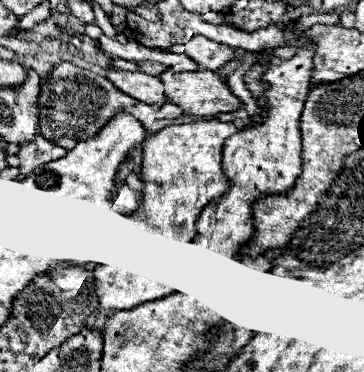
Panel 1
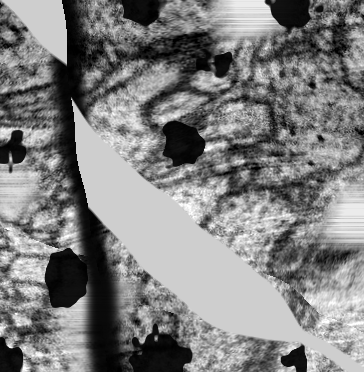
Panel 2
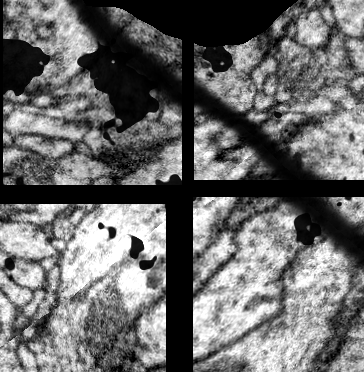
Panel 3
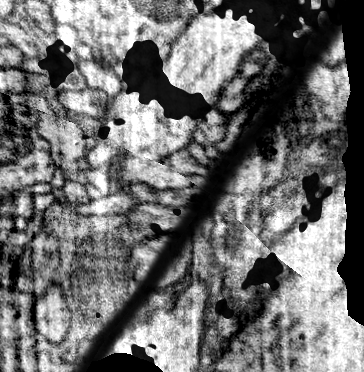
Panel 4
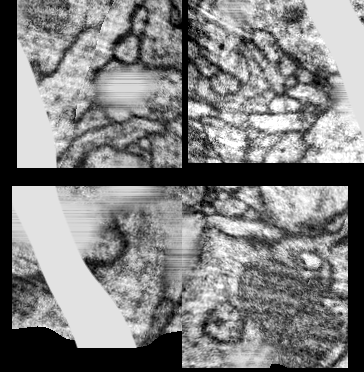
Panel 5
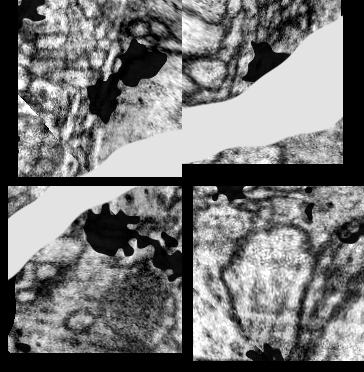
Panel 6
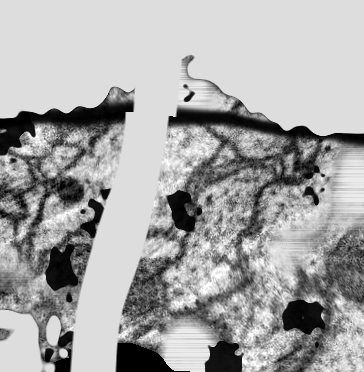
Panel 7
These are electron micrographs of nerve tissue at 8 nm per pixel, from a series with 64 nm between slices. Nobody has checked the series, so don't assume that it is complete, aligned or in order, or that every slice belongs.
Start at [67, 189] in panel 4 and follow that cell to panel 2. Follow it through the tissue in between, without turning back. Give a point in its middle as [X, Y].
[47, 219]

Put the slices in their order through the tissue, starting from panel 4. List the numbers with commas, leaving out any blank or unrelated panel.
4, 5, 6, 2, 3, 7, 1

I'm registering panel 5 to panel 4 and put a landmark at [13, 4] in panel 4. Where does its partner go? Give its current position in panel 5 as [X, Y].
[236, 37]

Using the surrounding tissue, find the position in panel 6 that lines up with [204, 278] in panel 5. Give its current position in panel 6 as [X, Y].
[70, 285]

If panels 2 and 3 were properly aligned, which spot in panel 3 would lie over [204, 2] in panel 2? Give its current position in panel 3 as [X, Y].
[234, 88]

